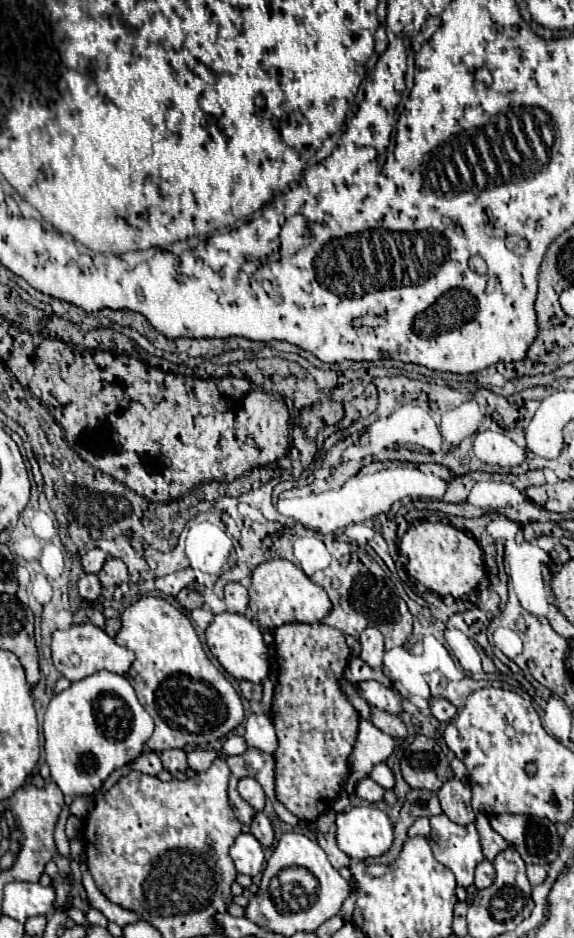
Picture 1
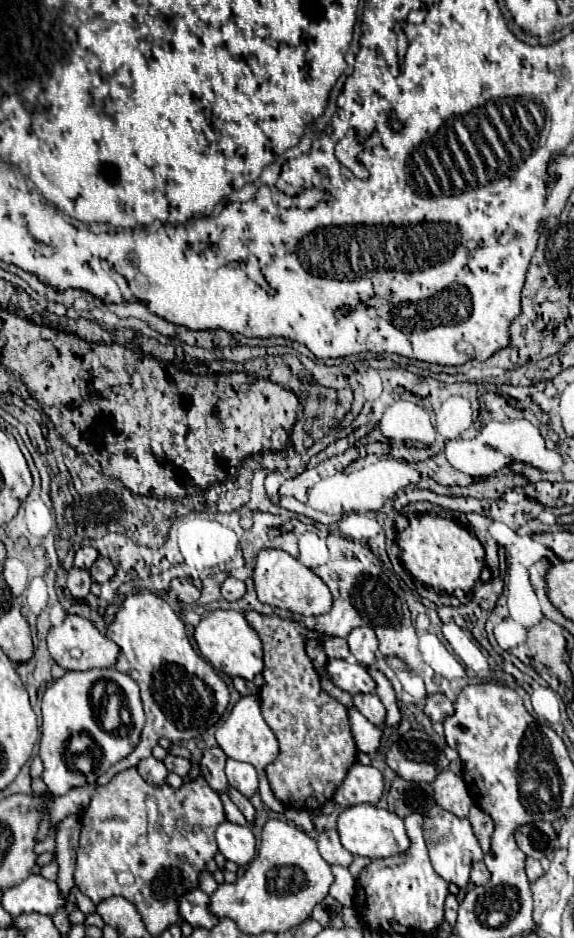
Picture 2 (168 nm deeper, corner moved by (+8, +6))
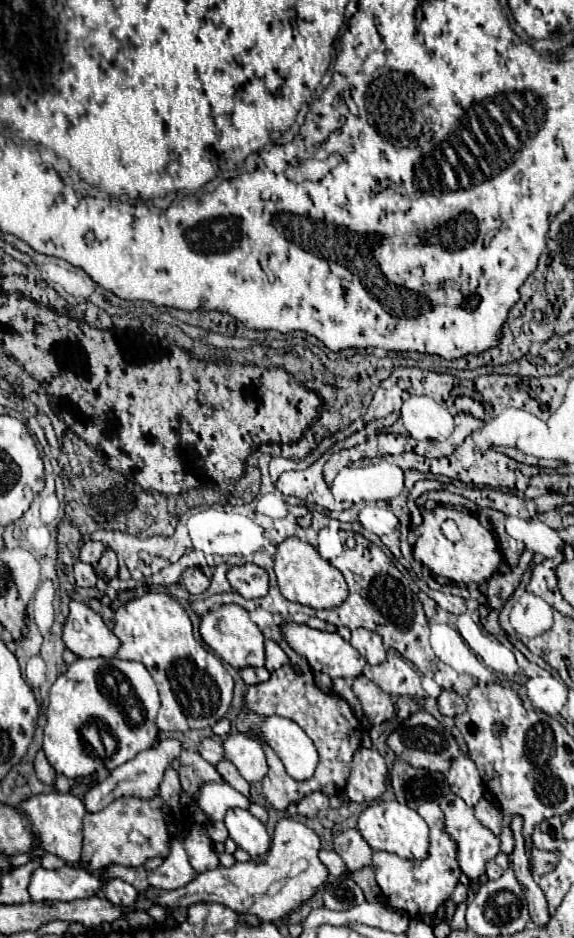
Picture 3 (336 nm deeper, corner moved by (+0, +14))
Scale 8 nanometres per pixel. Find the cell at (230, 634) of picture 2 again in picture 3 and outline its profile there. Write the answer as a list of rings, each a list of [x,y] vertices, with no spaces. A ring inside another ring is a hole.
[[[225,604],[217,610],[207,612],[201,618],[201,638],[203,642],[221,656],[233,668],[247,668],[247,666],[265,666],[265,648],[263,648],[263,634],[255,622],[251,622],[249,612],[237,604]]]

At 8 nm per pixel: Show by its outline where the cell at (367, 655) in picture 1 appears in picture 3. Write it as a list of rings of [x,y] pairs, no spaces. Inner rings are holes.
[[[357,628],[351,632],[351,646],[367,660],[367,664],[381,664],[385,660],[385,646],[381,642],[381,636],[375,632],[369,632],[365,628]]]

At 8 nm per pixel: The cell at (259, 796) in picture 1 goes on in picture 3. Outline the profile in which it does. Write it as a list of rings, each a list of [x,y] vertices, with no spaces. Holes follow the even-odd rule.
[[[233,732],[223,740],[223,748],[225,758],[237,766],[239,774],[247,782],[261,782],[265,778],[267,774],[265,752],[255,738],[243,732]]]

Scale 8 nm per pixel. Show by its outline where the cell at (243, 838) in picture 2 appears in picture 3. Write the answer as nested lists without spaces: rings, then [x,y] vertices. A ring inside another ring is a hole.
[[[229,808],[225,814],[225,826],[231,840],[243,848],[251,858],[261,858],[271,846],[271,838],[265,826],[243,808]]]

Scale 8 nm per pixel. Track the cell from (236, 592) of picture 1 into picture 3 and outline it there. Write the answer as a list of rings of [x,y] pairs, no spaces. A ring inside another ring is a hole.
[[[257,564],[231,566],[227,572],[227,580],[243,598],[261,598],[269,592],[269,574]]]

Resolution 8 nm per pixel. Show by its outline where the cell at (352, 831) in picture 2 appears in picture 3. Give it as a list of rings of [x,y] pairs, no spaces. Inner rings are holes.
[[[397,800],[391,802],[377,802],[369,806],[359,816],[359,832],[367,840],[367,844],[375,850],[393,852],[407,860],[423,860],[429,852],[429,828],[427,822],[405,804],[399,804]]]

